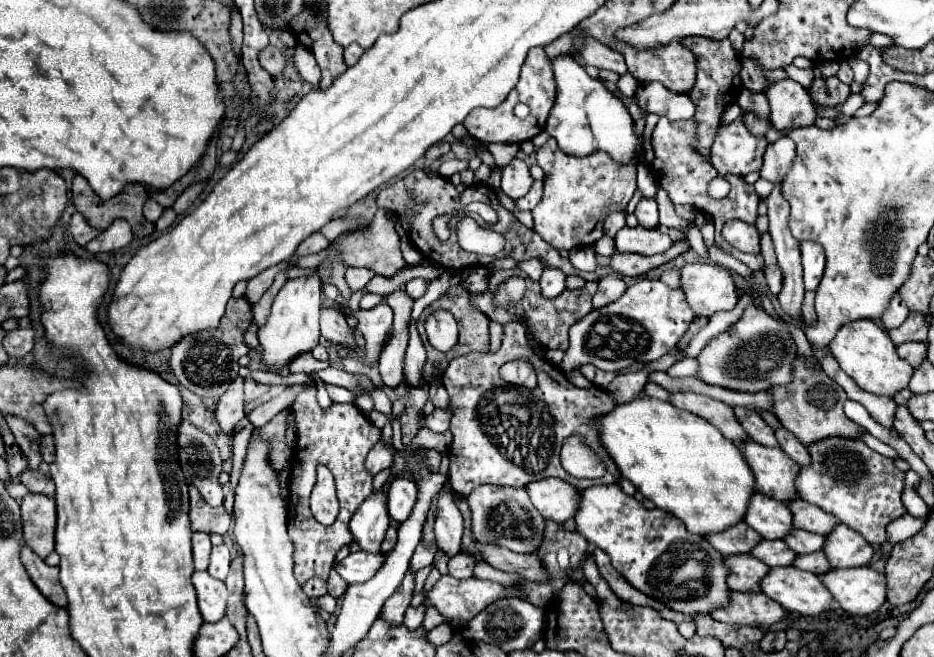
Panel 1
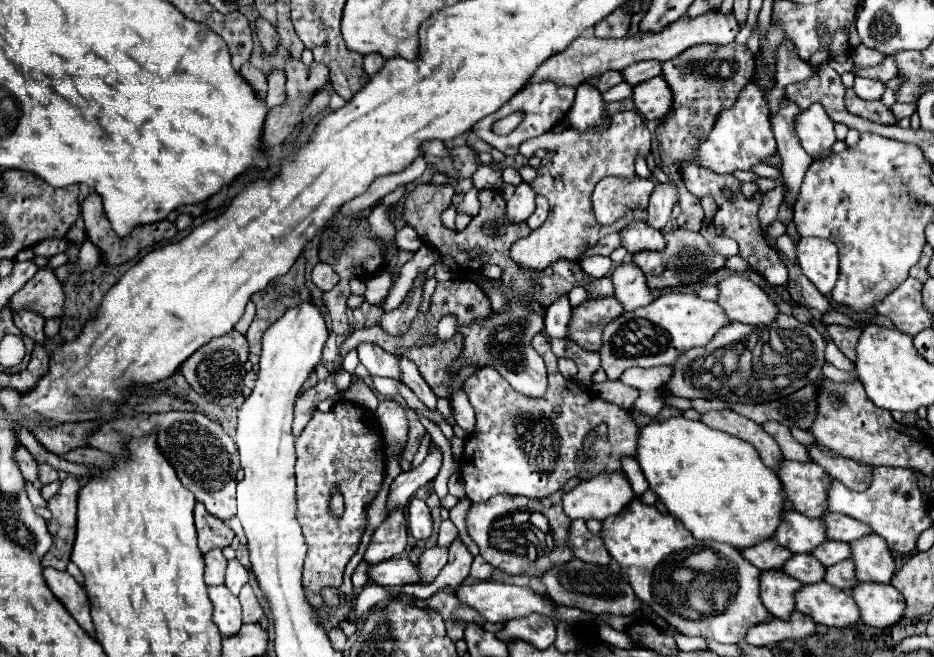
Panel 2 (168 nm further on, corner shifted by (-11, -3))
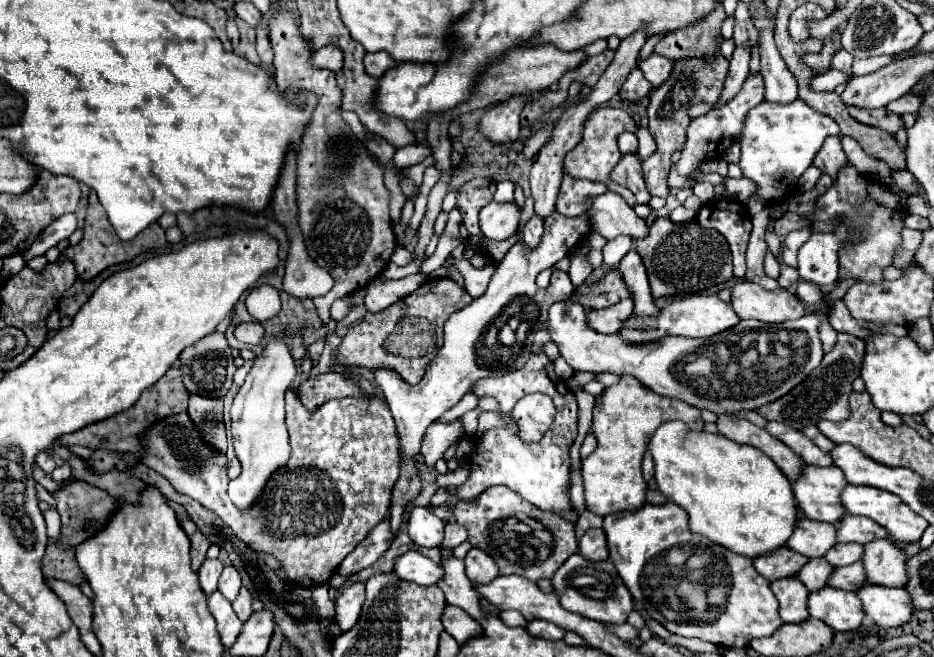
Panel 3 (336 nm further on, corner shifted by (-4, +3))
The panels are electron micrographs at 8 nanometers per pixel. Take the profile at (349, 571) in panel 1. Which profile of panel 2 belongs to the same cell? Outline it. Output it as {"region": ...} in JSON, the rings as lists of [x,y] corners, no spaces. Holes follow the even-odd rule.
{"region":[[[391,558],[369,566],[369,580],[379,586],[405,586],[421,582],[421,572],[409,558]]]}

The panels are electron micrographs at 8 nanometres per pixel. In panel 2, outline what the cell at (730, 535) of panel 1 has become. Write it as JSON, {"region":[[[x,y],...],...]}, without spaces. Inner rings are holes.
{"region":[[[765,540],[753,548],[745,548],[741,550],[743,558],[749,560],[753,566],[757,566],[761,572],[769,572],[769,570],[783,570],[783,564],[793,556],[791,550],[781,548],[777,544],[777,540]]]}

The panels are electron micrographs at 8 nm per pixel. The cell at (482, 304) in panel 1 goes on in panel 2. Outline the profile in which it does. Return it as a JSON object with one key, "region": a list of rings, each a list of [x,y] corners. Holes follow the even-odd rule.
{"region":[[[599,298],[585,300],[579,308],[573,310],[567,338],[577,342],[585,350],[599,350],[603,344],[603,328],[607,322],[615,320],[615,316],[623,314],[623,306],[615,298]]]}

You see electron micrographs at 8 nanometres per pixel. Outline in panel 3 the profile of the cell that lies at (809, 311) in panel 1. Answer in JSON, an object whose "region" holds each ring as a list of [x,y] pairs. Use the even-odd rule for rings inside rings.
{"region":[[[838,334],[836,346],[830,354],[824,356],[818,370],[808,374],[808,378],[792,388],[782,398],[760,406],[756,412],[766,420],[782,422],[794,430],[802,430],[806,426],[816,424],[818,420],[844,420],[848,418],[848,394],[852,392],[852,380],[860,376],[860,360],[864,356],[864,340],[852,334]]]}

